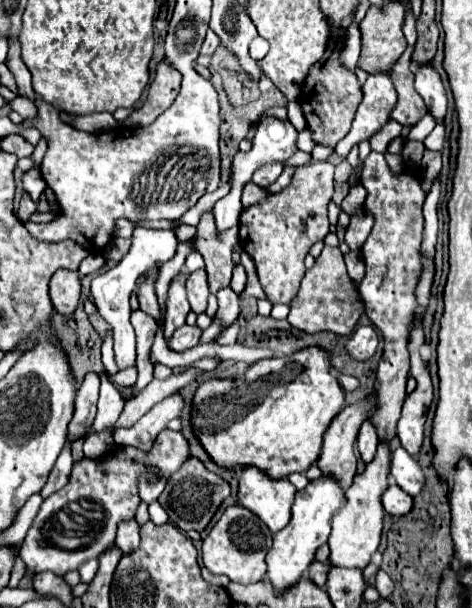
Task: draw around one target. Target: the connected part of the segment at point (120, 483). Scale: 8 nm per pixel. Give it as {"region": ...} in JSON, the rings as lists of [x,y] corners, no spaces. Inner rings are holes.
{"region":[[[166,428],[166,430],[162,430],[158,434],[156,446],[150,452],[144,452],[144,450],[134,448],[134,446],[114,446],[102,458],[96,458],[96,460],[82,458],[82,460],[74,462],[68,484],[42,502],[42,506],[40,506],[40,510],[38,510],[30,530],[28,530],[28,536],[24,538],[24,542],[22,542],[20,550],[18,550],[18,556],[24,560],[26,570],[32,572],[32,574],[40,574],[40,572],[50,570],[50,572],[54,572],[58,576],[64,576],[70,570],[78,570],[80,564],[84,564],[84,562],[88,562],[92,558],[100,558],[100,554],[104,554],[104,550],[112,548],[114,538],[116,538],[116,526],[120,522],[126,522],[128,518],[134,518],[134,514],[136,514],[136,508],[140,504],[140,496],[138,496],[138,480],[140,480],[140,476],[144,472],[152,472],[156,476],[170,478],[188,458],[190,458],[190,444],[184,438],[184,434],[172,432],[172,430]],[[78,500],[96,502],[96,512],[88,512],[88,510],[84,510],[80,506],[72,506]]]}

